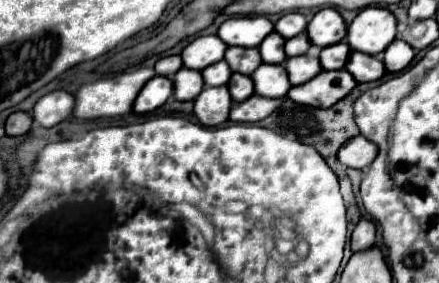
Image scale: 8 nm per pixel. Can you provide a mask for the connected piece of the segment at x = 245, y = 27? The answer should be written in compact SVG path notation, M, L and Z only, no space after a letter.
M241 16L229 18L219 28L219 38L227 46L259 46L267 34L273 32L273 24L265 16Z

